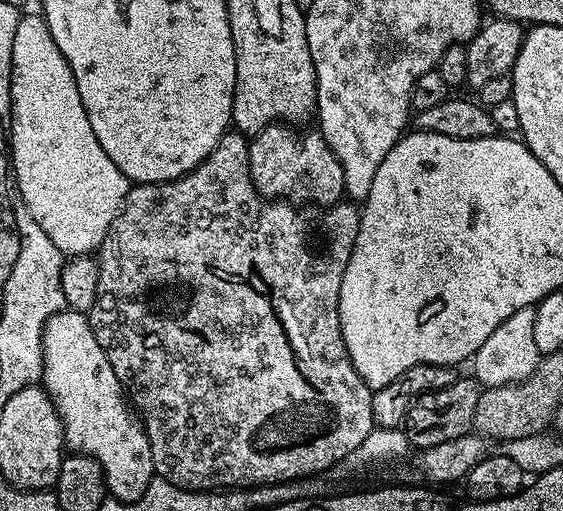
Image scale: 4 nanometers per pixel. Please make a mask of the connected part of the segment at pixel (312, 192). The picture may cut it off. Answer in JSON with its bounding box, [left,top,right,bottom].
[249,124,346,208]

